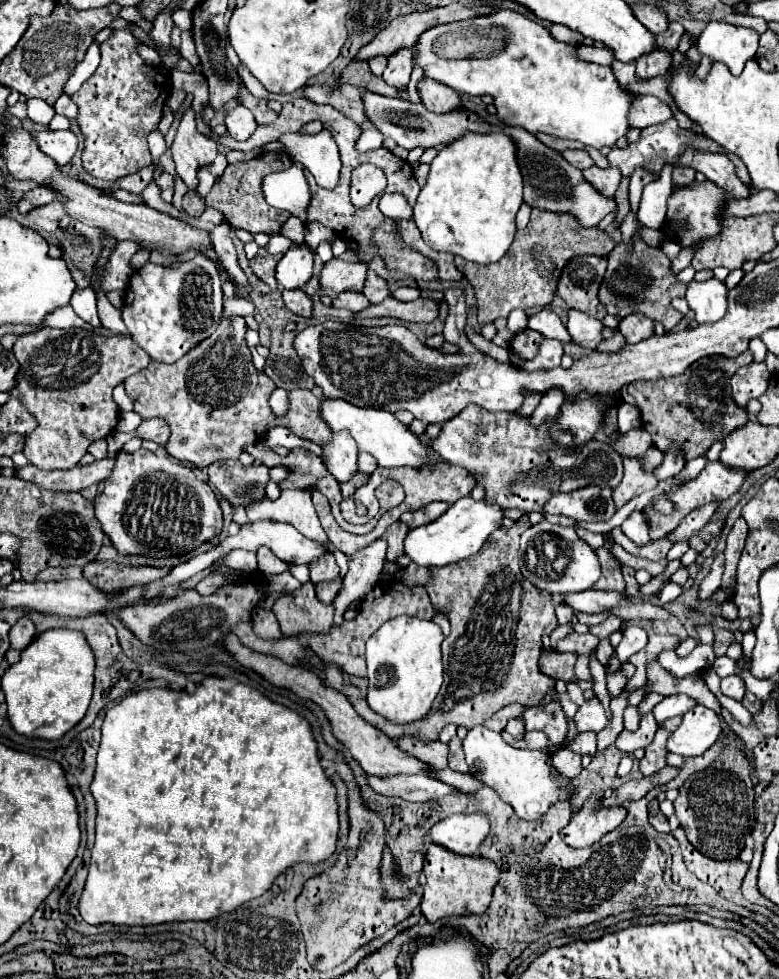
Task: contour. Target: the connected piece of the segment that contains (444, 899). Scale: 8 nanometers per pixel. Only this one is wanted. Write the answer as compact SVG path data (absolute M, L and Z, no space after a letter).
M435 843L427 845L423 873L427 881L423 887L421 911L431 923L449 915L485 913L491 903L493 887L499 881L499 869L493 861L473 855L455 855L453 851L443 851L443 847L435 847Z

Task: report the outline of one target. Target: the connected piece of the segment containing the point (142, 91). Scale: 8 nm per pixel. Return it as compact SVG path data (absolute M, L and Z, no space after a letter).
M115 31L105 43L101 43L101 63L97 71L81 85L81 89L71 97L79 105L77 121L85 135L85 151L83 151L83 167L97 179L115 181L125 175L137 173L139 169L153 163L153 157L147 147L147 135L159 125L161 109L169 97L171 81L165 73L147 65L137 53L137 39L129 35L129 31Z

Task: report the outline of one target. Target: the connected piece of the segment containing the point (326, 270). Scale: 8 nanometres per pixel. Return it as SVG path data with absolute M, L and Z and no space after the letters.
M339 257L327 261L319 275L321 293L335 299L343 291L361 293L365 287L367 263L363 261L343 261Z

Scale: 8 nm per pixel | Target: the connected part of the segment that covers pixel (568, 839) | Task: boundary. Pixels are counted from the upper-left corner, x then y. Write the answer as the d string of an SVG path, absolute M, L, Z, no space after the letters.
M591 795L573 815L571 823L561 829L561 837L571 847L589 847L605 833L613 831L627 817L625 807L603 807L603 795Z

